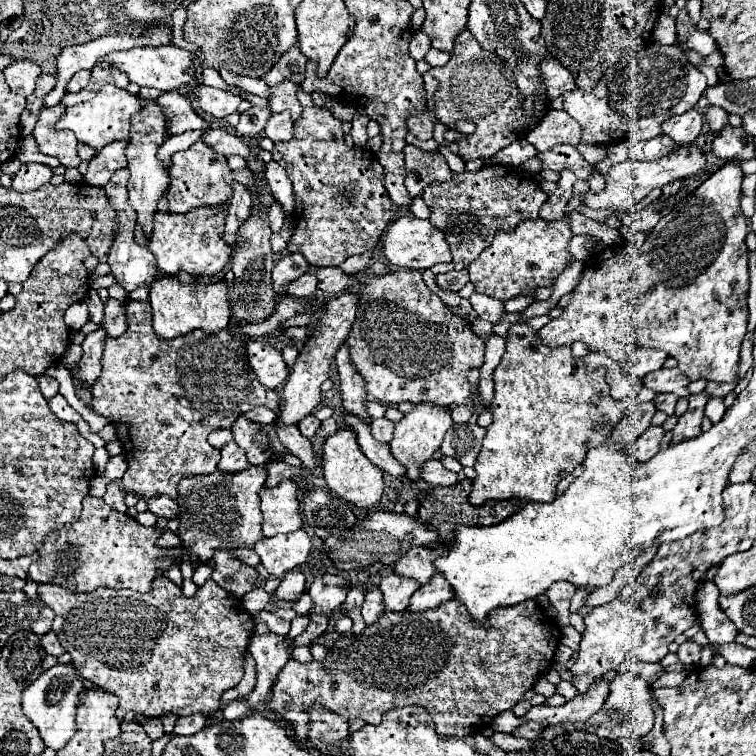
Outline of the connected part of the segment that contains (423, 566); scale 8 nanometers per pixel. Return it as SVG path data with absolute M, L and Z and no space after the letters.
M411 547L395 565L393 571L411 577L419 583L427 583L435 575L435 559L447 553L445 549L425 549L425 547Z

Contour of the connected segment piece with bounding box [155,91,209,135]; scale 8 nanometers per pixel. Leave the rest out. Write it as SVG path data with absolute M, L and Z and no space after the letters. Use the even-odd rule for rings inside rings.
M171 91L171 93L161 93L157 99L155 99L161 107L165 107L167 111L167 121L169 121L169 131L173 135L179 135L179 133L185 133L189 129L207 129L209 123L203 121L191 107L191 101L177 93L177 91Z

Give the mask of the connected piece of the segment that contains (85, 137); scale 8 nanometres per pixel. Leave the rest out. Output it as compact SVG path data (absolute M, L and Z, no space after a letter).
M111 83L103 85L99 89L99 93L91 99L91 101L85 101L81 105L73 105L73 107L67 107L67 113L65 117L57 123L57 129L59 131L73 131L75 137L85 143L85 145L91 145L93 149L101 151L107 143L113 143L113 141L119 141L119 139L127 139L129 137L129 129L131 129L131 117L135 113L141 111L141 105L139 105L139 99L131 93L127 93L125 89L119 89Z

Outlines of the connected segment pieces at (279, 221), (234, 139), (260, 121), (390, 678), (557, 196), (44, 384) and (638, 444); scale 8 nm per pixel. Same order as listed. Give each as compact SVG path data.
M275 203L271 207L271 211L269 211L269 227L271 227L271 231L273 233L279 233L279 229L283 227L283 221L285 221L285 213L283 213L281 205Z
M209 129L209 131L203 135L203 141L205 141L207 145L211 145L217 153L225 155L225 157L229 157L229 155L241 155L241 157L247 159L249 165L251 165L251 159L257 159L257 157L251 153L249 145L247 145L241 137L237 137L235 133L227 131L227 129Z
M251 107L247 109L245 113L241 113L241 119L235 127L235 131L241 135L241 137L255 137L263 131L267 119L271 117L271 109L261 109L261 107Z
M455 599L445 601L445 603L441 603L439 607L429 609L429 611L411 611L411 609L405 609L405 611L383 611L381 617L379 617L373 625L367 625L359 635L347 633L347 635L343 635L343 639L335 641L335 643L333 643L333 649L329 651L329 655L325 657L323 663L311 661L311 663L305 663L305 665L303 665L303 663L297 663L295 659L291 659L291 661L279 671L277 681L275 681L273 689L271 689L271 709L273 709L273 713L281 715L285 721L289 721L289 723L293 725L295 735L297 735L299 741L305 741L305 739L307 739L307 731L309 731L309 723L311 723L311 721L309 721L309 709L311 709L313 705L321 705L323 709L329 709L329 711L333 711L333 713L337 713L337 715L343 715L343 717L349 717L349 719L355 719L355 717L357 717L357 719L361 719L361 721L367 723L367 725L377 725L377 723L381 723L381 715L383 715L385 711L393 709L393 707L421 705L421 707L425 707L425 709L429 711L429 715L433 717L439 735L465 737L465 735L469 735L469 733L471 733L471 735L473 735L473 733L481 733L483 729L489 729L489 727L491 727L493 719L495 719L501 711L513 709L513 707L523 699L523 695L525 695L529 689L533 689L535 681L537 681L545 671L549 671L549 669L553 667L553 655L555 655L555 649L557 649L557 645L559 645L559 641L561 641L561 637L557 637L557 635L559 635L559 629L557 629L557 625L555 625L555 621L539 607L539 603L537 603L535 599L529 599L529 601L525 601L525 603L517 603L517 605L511 605L511 607L493 609L489 627L479 625L479 623L469 615L469 611L465 609L465 605L461 605L461 601L455 601Z
M569 171L561 173L561 179L559 179L559 183L557 183L559 189L555 189L555 191L549 195L547 203L545 203L545 205L541 207L541 211L539 211L539 217L541 217L541 219L554 221L561 219L561 217L565 215L565 205L569 203L573 196L573 183L575 183L573 173L569 173Z
M47 375L39 377L39 387L41 387L41 393L43 393L45 399L51 399L51 397L55 397L55 395L59 393L59 383L57 383L57 379L47 377Z
M649 427L635 443L631 443L625 451L627 451L627 461L637 465L637 463L645 463L651 457L655 457L655 453L659 451L661 439L663 439L665 431L663 427Z

